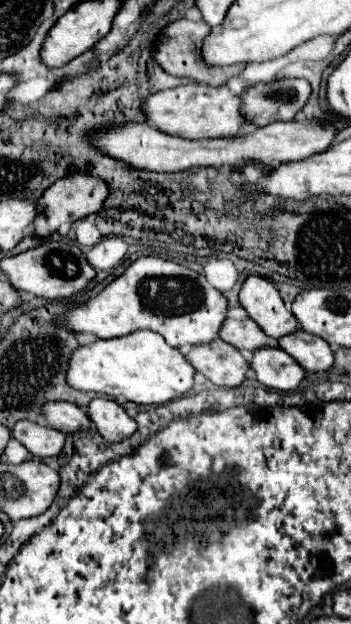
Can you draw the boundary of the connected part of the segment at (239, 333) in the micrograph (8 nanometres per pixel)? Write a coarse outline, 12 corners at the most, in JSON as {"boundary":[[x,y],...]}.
{"boundary":[[250,318],[224,320],[218,336],[244,352],[276,346]]}

